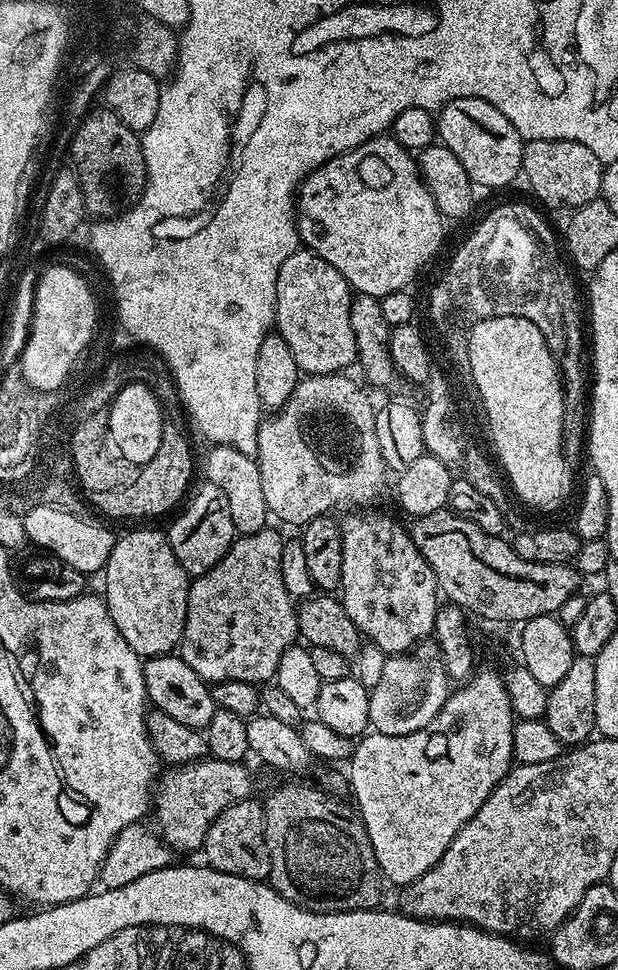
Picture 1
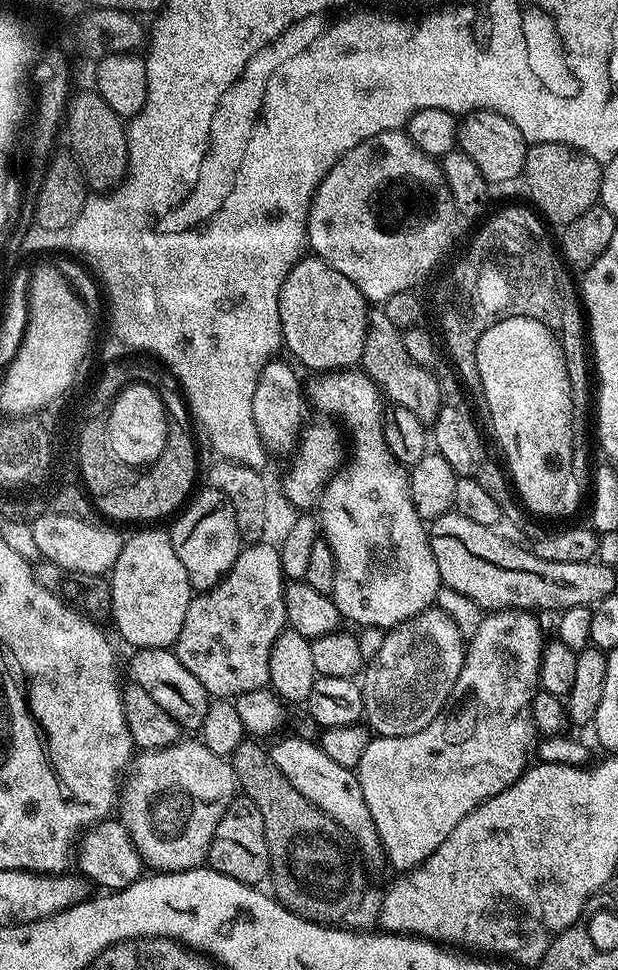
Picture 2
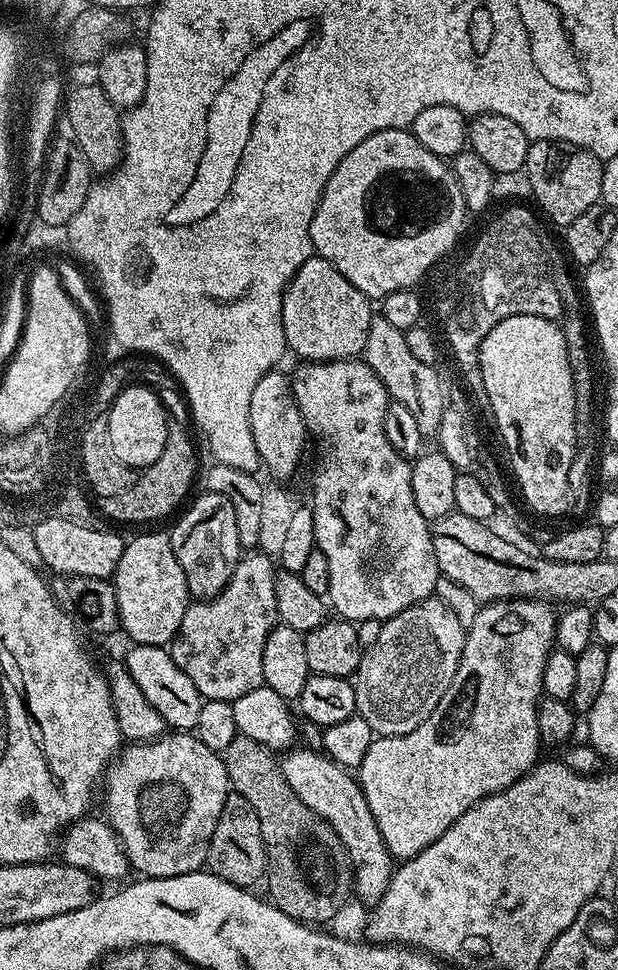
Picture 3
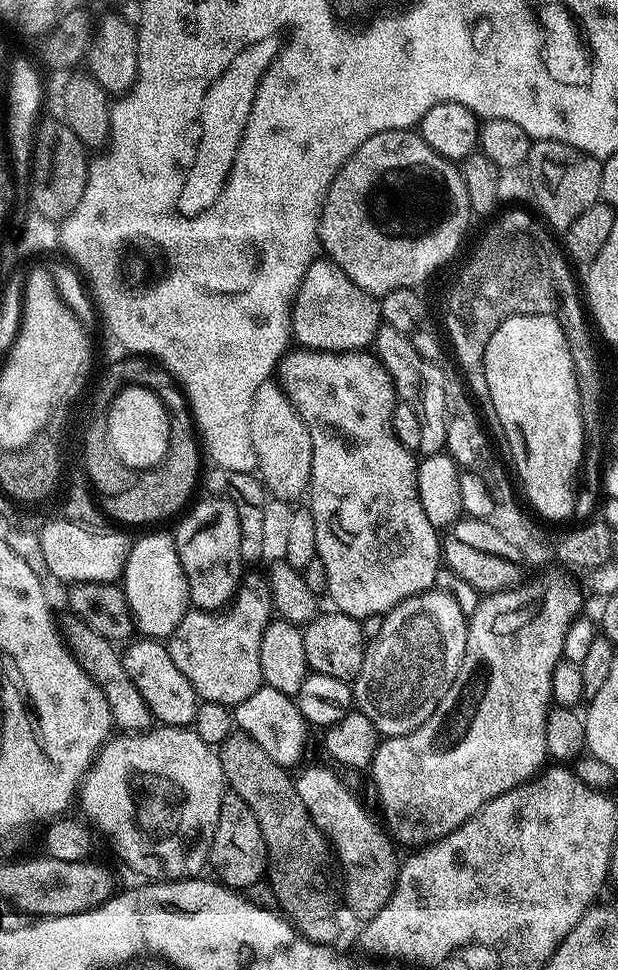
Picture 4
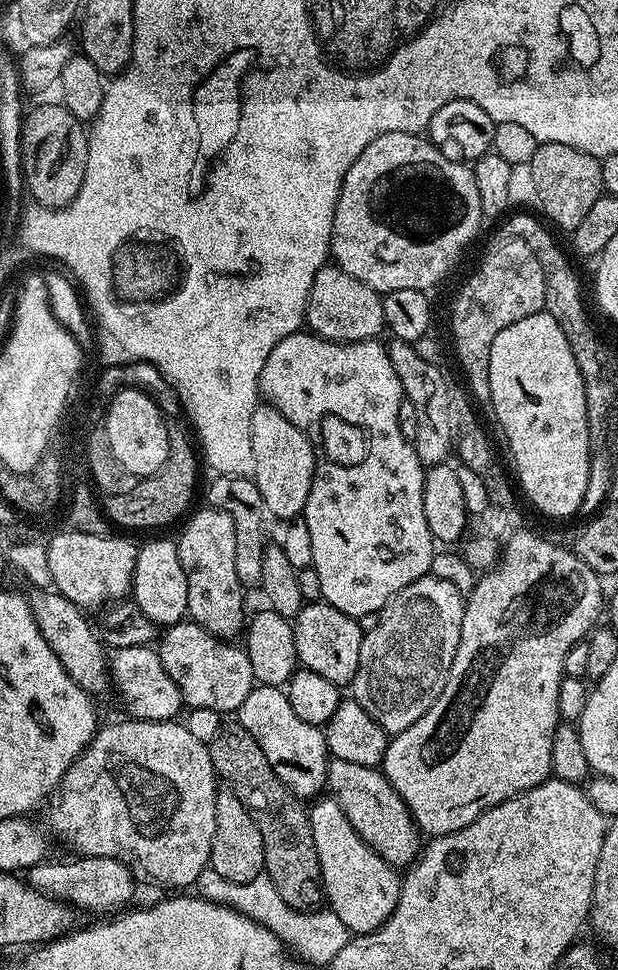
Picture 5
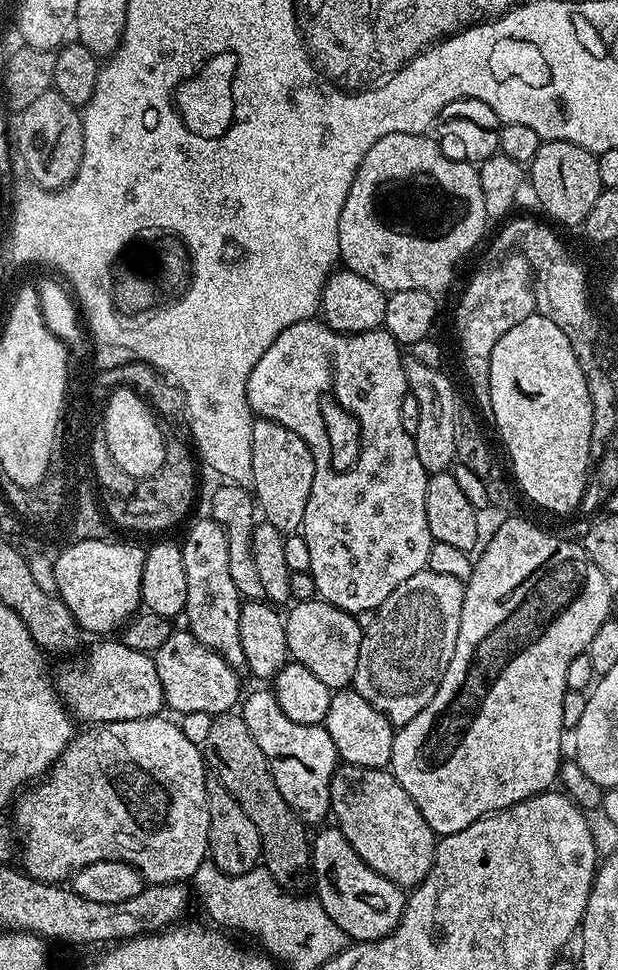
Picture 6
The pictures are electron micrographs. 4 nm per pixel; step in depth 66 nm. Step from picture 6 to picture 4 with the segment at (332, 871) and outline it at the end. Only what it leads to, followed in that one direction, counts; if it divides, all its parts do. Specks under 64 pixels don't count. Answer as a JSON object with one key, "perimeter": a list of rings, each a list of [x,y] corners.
{"perimeter":[[[308,768],[300,777],[295,777],[294,783],[298,798],[302,798],[302,806],[306,806],[314,826],[330,845],[335,863],[336,860],[340,863],[345,902],[356,912],[375,914],[382,910],[396,885],[398,859],[393,837],[371,820],[355,796],[342,781],[336,780],[330,769]]]}

